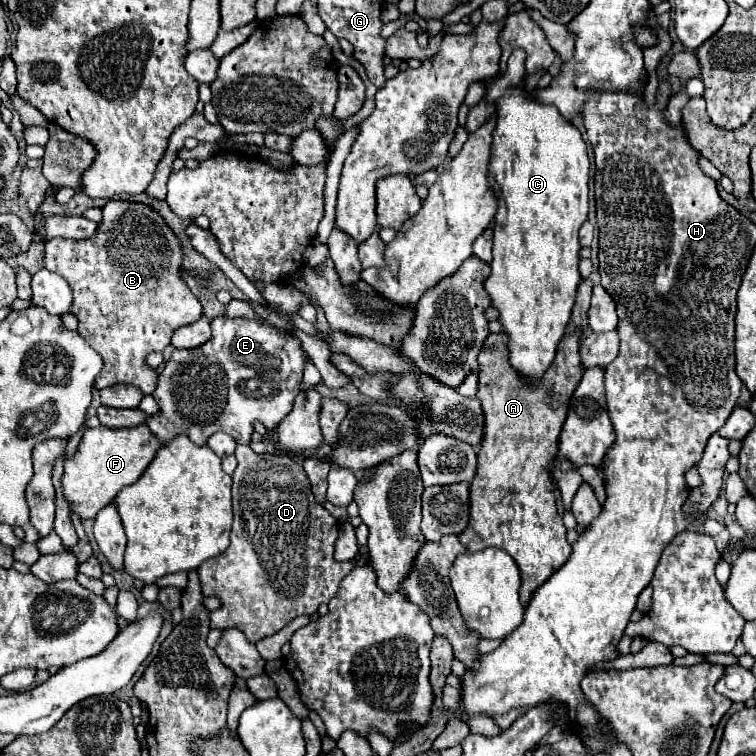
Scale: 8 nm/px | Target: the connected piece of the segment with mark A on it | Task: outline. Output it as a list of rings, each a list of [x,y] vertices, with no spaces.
[[[582,330],[566,332],[558,344],[554,362],[536,382],[522,378],[510,366],[506,332],[490,334],[478,356],[480,386],[476,396],[484,408],[486,430],[478,448],[478,470],[470,486],[470,524],[460,534],[460,540],[470,552],[494,546],[516,560],[522,574],[522,606],[528,606],[534,590],[572,554],[562,512],[558,512],[560,492],[552,484],[550,470],[556,466],[558,436],[566,420],[570,396],[584,374],[580,360],[582,338]]]

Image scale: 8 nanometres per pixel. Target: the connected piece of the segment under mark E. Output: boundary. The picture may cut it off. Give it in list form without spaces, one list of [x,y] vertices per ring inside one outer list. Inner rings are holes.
[[[214,318],[212,338],[204,346],[194,350],[174,350],[172,358],[166,362],[152,394],[160,406],[160,412],[146,418],[146,426],[162,444],[184,432],[194,444],[202,446],[214,432],[220,430],[230,434],[236,442],[248,444],[254,432],[252,424],[256,420],[260,420],[268,430],[274,430],[278,422],[292,410],[294,398],[300,394],[298,386],[302,382],[306,358],[308,356],[302,350],[302,344],[290,330],[280,330],[248,318]]]

